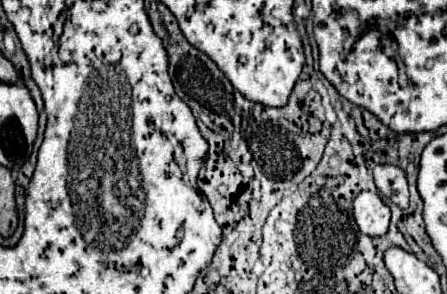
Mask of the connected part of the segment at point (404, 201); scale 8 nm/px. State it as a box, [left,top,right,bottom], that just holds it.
[375,164,409,210]

